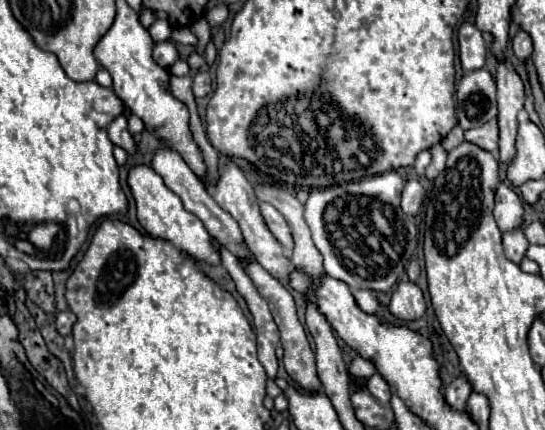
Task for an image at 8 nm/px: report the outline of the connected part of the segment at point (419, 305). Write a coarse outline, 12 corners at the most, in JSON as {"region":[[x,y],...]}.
{"region":[[411,281],[399,283],[389,313],[401,321],[421,319],[425,299]]}

